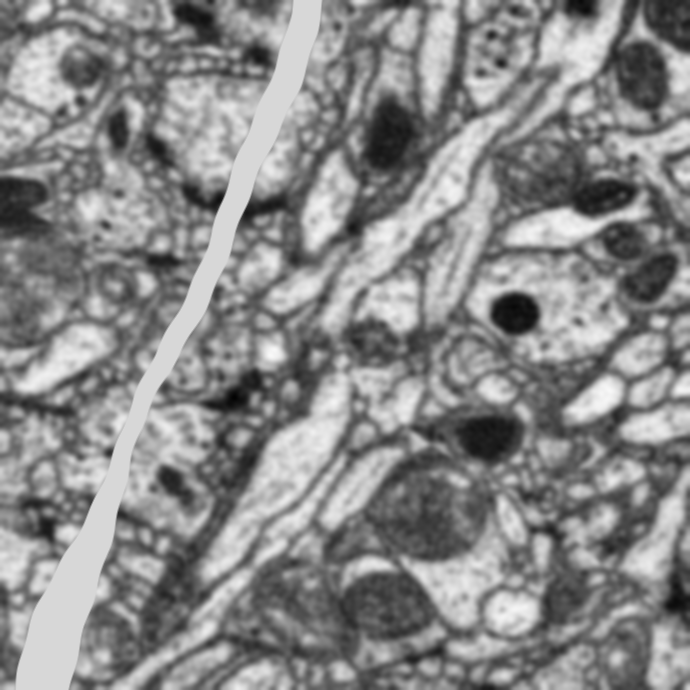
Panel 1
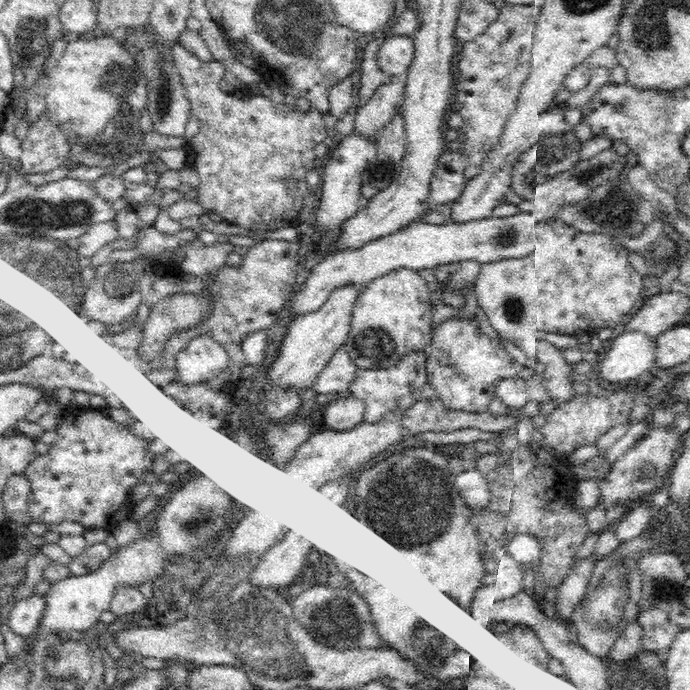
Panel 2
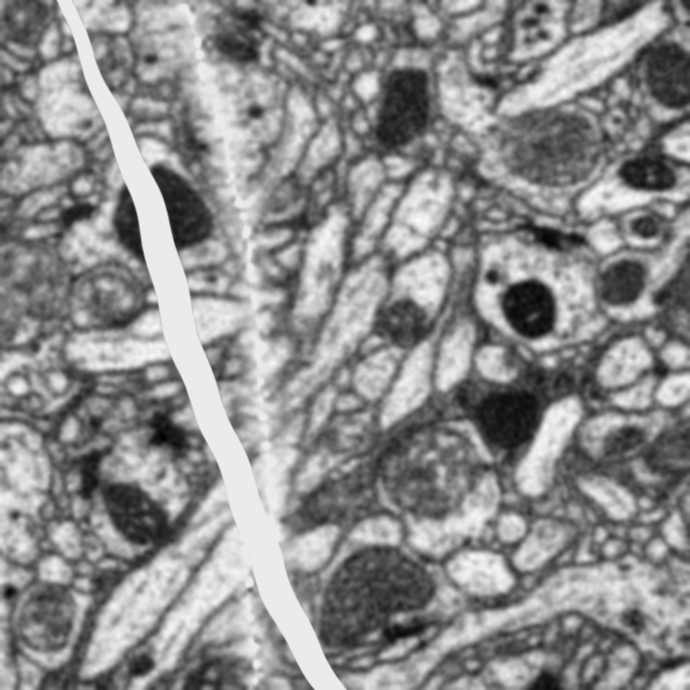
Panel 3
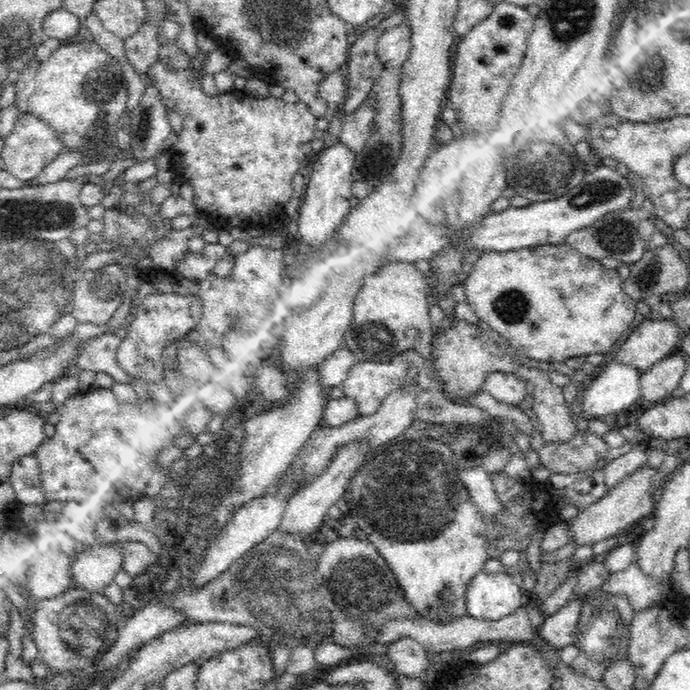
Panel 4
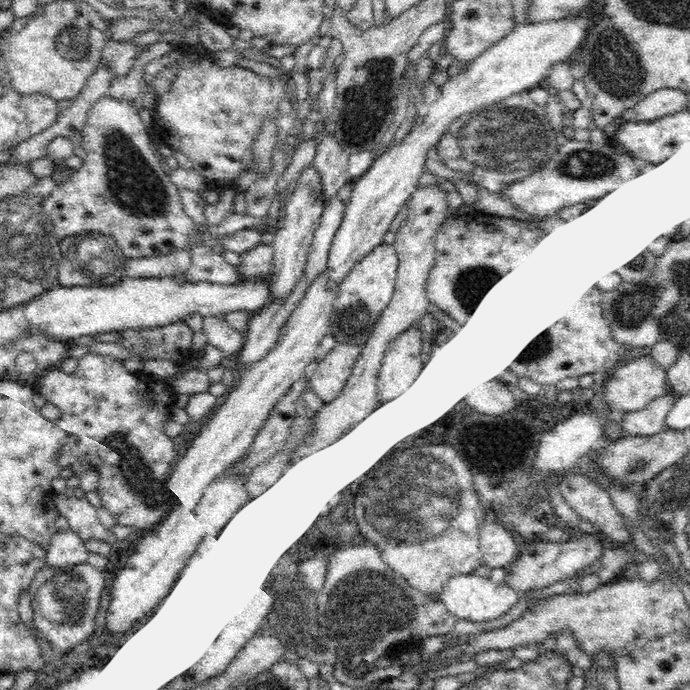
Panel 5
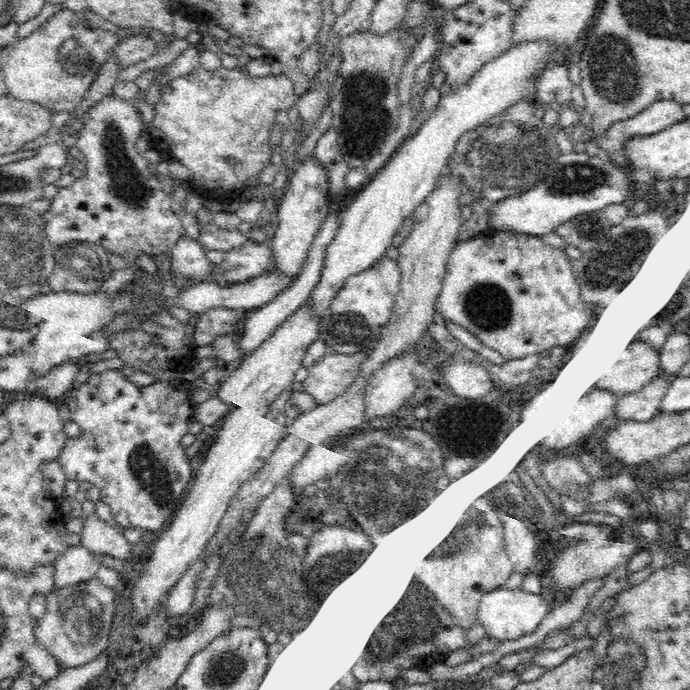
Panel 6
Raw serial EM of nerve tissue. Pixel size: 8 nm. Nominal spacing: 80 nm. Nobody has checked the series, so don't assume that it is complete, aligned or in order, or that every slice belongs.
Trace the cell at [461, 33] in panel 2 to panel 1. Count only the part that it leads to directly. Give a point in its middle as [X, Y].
[478, 5]

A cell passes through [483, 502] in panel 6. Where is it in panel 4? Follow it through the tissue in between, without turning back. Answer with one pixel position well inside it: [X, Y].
[478, 485]

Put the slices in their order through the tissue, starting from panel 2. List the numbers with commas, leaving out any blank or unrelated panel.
2, 4, 1, 6, 5, 3

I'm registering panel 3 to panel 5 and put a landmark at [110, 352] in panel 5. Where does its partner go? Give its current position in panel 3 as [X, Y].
[119, 390]

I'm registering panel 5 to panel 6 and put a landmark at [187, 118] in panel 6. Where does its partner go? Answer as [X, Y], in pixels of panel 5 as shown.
[193, 116]

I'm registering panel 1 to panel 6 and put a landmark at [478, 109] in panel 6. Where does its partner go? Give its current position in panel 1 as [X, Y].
[510, 123]

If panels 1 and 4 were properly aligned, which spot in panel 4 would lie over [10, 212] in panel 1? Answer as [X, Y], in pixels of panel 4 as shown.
[4, 214]

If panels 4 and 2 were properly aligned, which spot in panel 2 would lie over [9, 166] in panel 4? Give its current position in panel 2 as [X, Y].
[26, 160]

